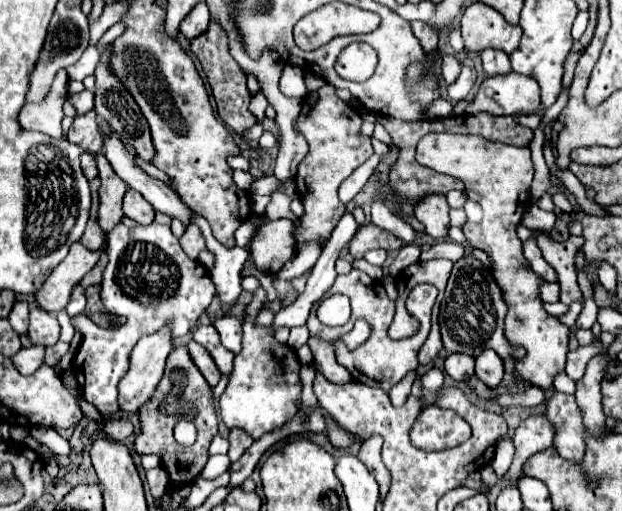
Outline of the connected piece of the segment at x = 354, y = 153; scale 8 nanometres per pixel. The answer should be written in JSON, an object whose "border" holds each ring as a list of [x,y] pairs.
{"border":[[[325,85],[317,93],[311,93],[303,99],[303,109],[299,113],[297,127],[309,143],[309,153],[299,163],[295,175],[297,193],[305,207],[303,215],[293,227],[293,239],[299,245],[319,243],[323,247],[327,237],[331,235],[331,229],[345,213],[345,205],[339,201],[337,189],[361,163],[365,163],[373,155],[369,137],[359,137],[361,123],[363,121],[359,113],[345,101],[341,101],[331,85]]]}

